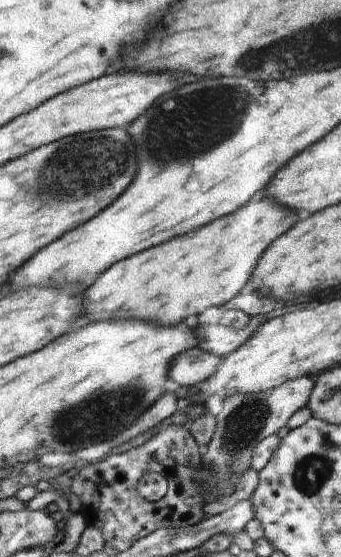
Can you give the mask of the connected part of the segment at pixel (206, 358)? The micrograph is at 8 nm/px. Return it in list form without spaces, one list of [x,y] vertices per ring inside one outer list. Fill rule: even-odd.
[[[195,346],[172,359],[168,367],[168,379],[179,383],[181,387],[193,388],[213,375],[220,361],[219,356]]]

